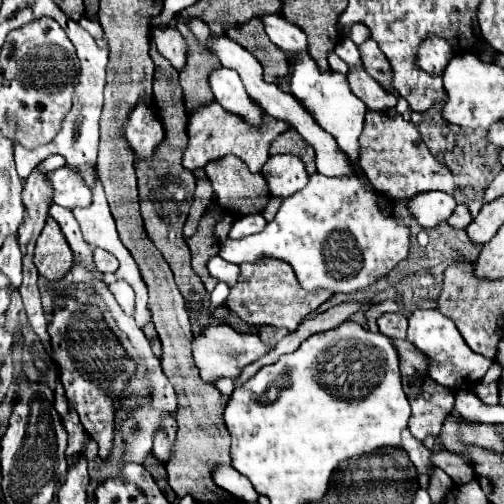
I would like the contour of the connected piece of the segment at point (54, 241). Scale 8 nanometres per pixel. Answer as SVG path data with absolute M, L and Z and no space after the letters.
M47 216L47 224L35 246L33 262L39 270L39 274L49 280L61 280L73 266L73 252L67 244L59 224L51 216Z

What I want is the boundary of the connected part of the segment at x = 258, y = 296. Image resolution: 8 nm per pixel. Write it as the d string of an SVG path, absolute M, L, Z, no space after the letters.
M265 256L253 264L241 264L239 270L239 280L235 286L231 286L231 292L223 306L235 312L243 322L251 326L275 326L293 332L305 320L307 314L315 312L325 300L333 296L331 290L303 290L301 284L297 284L297 278L293 276L293 268L289 268L289 264L277 258Z

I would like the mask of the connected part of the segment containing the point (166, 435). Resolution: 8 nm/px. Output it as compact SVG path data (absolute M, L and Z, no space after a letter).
M165 418L163 420L163 428L157 432L155 436L155 444L153 444L153 456L157 458L159 464L167 464L171 460L171 448L173 448L173 442L175 442L175 420L173 418Z

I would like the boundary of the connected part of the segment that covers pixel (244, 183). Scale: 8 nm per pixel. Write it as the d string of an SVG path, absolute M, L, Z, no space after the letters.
M233 154L223 156L223 158L219 158L219 160L213 160L213 162L205 164L205 172L207 172L207 178L209 178L211 184L213 184L217 204L219 204L223 210L231 212L233 216L261 214L263 208L265 208L265 204L269 202L269 196L266 196L269 194L269 190L262 174L251 173L247 164L245 164L241 158L233 156Z

